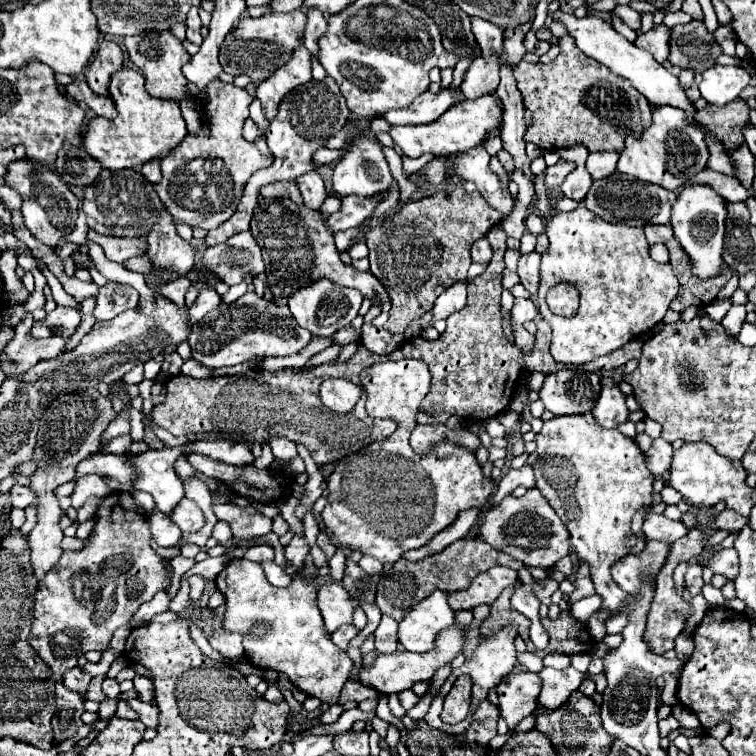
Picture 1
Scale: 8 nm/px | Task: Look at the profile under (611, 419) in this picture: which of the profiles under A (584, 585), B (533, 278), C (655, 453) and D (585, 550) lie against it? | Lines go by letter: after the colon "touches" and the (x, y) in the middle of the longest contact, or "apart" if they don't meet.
A: apart
B: apart
C: apart
D: touches (600, 424)

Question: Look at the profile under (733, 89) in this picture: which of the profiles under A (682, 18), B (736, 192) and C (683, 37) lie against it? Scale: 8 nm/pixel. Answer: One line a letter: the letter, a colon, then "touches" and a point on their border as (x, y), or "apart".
A: apart
B: apart
C: touches (708, 68)

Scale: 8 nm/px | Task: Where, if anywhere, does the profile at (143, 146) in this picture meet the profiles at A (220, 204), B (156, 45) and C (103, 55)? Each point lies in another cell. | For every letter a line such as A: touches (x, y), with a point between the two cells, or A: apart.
A: touches (174, 148)
B: touches (148, 92)
C: touches (110, 80)

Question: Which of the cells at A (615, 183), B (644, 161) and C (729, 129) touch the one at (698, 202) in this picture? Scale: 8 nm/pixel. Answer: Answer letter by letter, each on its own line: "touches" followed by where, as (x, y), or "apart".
A: touches (671, 208)
B: touches (683, 187)
C: apart

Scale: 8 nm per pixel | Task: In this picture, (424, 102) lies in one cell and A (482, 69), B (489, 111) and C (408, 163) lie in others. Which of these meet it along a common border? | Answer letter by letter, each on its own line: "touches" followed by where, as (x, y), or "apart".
A: touches (460, 93)
B: touches (426, 123)
C: apart

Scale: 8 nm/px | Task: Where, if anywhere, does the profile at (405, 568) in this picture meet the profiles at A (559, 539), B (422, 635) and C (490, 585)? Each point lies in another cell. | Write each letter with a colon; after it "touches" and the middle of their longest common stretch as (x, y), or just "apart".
A: touches (500, 550)
B: touches (422, 599)
C: touches (480, 573)

